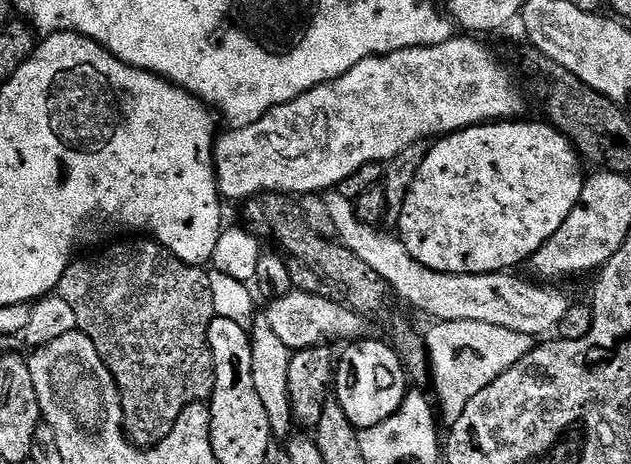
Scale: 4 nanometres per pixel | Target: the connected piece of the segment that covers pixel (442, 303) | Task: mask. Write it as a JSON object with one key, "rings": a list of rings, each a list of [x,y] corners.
{"rings":[[[338,192],[322,195],[328,205],[330,218],[334,221],[336,239],[353,256],[365,260],[377,276],[381,276],[391,287],[394,297],[404,298],[409,305],[428,314],[435,322],[456,322],[473,320],[477,324],[497,324],[497,328],[509,328],[509,332],[521,332],[532,336],[558,331],[561,320],[569,312],[572,299],[567,299],[551,284],[526,282],[523,278],[514,278],[511,272],[497,274],[446,274],[433,268],[425,268],[405,248],[394,233],[383,228],[365,224],[357,216],[355,203]]]}

